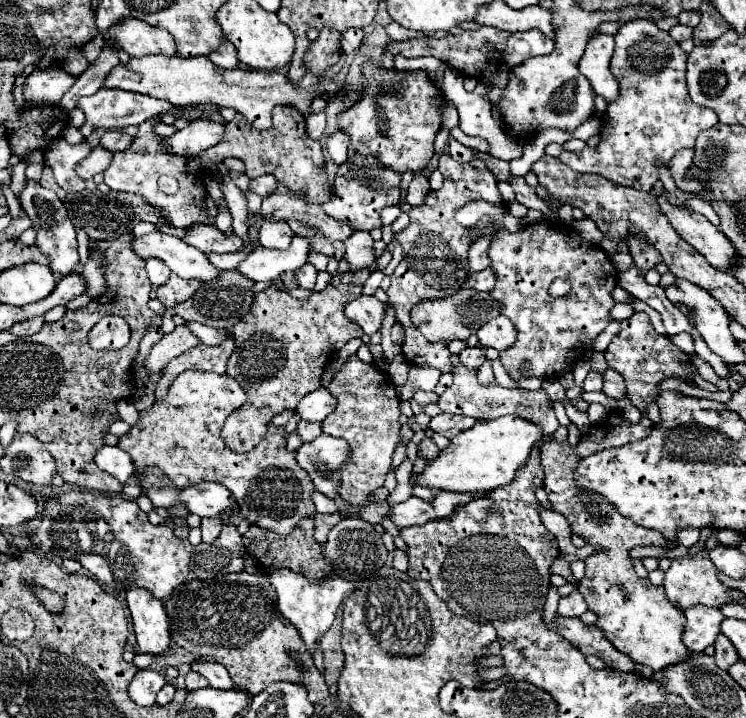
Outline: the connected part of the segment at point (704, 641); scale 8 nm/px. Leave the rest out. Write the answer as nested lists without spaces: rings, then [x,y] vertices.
[[[689,607],[685,611],[687,623],[683,631],[683,645],[691,651],[705,651],[721,633],[719,625],[723,613],[713,607]]]

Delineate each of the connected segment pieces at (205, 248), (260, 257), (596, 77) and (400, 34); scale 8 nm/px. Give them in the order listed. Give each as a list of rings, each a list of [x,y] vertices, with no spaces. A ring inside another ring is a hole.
[[[201,223],[187,227],[183,241],[187,245],[201,249],[205,255],[209,255],[209,253],[233,253],[233,251],[239,251],[243,245],[243,241],[239,237],[225,237],[217,227],[201,225]]]
[[[293,237],[289,249],[275,251],[265,247],[255,247],[255,251],[237,265],[239,273],[251,281],[271,281],[279,279],[287,271],[297,271],[305,261],[311,245],[303,237]]]
[[[595,33],[587,43],[585,53],[579,61],[579,71],[587,77],[593,91],[601,95],[607,103],[619,99],[617,79],[609,71],[609,61],[613,55],[613,37]]]
[[[391,23],[385,27],[387,29],[387,35],[393,39],[393,41],[407,41],[407,39],[415,39],[415,37],[423,37],[425,33],[421,31],[409,31],[405,27],[399,27],[397,23]]]

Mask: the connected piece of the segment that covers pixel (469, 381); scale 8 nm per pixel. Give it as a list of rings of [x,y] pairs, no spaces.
[[[461,363],[453,369],[453,385],[445,389],[445,393],[439,397],[437,405],[441,407],[443,413],[451,413],[451,415],[467,415],[473,419],[495,419],[501,415],[519,415],[521,419],[529,419],[529,423],[535,423],[537,427],[541,427],[543,437],[549,437],[557,431],[559,421],[555,417],[553,411],[553,401],[545,395],[545,391],[527,391],[527,389],[505,389],[497,383],[491,385],[479,385],[475,371],[465,369]]]

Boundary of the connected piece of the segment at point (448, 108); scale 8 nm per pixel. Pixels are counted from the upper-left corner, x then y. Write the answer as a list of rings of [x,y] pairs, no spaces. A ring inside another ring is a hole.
[[[447,103],[447,105],[443,107],[443,127],[453,129],[453,127],[457,127],[457,123],[459,123],[457,111],[455,111],[455,107],[453,107],[451,103]]]

